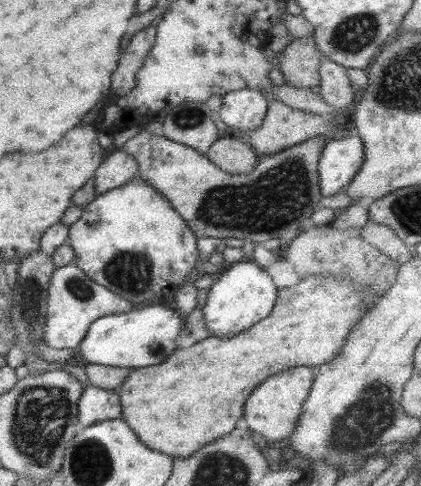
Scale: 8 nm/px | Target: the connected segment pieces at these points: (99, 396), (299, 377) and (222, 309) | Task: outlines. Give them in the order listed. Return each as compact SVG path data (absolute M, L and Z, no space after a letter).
M85 385L84 392L78 400L77 414L83 427L103 420L120 419L122 416L122 406L120 406L120 398L116 391Z
M312 367L287 368L269 376L256 385L248 395L244 404L243 426L264 436L267 442L278 442L283 438L289 438L298 424L298 418L301 418L302 406L310 394L313 380Z
M250 259L224 269L208 290L206 305L202 309L206 326L214 337L228 338L266 318L276 304L279 288L267 270Z

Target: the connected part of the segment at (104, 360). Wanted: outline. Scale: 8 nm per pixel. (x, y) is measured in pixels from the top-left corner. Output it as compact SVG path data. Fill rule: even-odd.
M163 304L148 305L140 310L110 314L92 324L85 340L79 345L84 360L92 364L140 368L162 364L177 350L176 340L186 326L185 316L178 309Z

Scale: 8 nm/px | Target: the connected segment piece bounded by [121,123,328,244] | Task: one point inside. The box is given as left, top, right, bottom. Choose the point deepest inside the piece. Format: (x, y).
(284, 189)

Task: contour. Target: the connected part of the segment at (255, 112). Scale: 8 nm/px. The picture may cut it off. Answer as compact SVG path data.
M258 89L230 91L222 98L219 115L224 124L236 128L237 133L250 133L264 122L269 102Z

